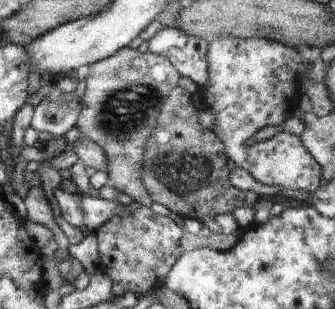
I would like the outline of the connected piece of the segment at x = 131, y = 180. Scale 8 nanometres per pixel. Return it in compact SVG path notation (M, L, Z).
M125 47L114 56L89 65L87 87L82 98L82 109L76 121L76 127L81 135L90 141L96 142L106 154L107 164L105 170L109 175L109 185L118 192L127 194L133 203L149 208L153 201L145 190L141 181L142 156L145 143L156 127L160 108L163 106L167 95L179 84L180 74L165 56L156 55L147 51L140 53L138 50Z

